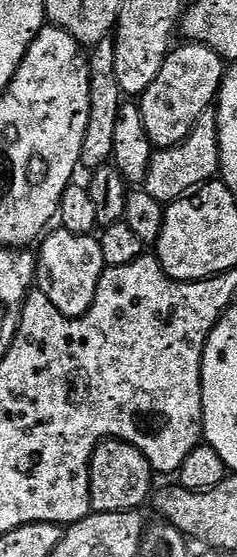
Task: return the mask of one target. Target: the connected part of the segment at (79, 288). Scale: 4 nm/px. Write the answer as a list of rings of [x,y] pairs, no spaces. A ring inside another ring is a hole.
[[[62,227],[56,230],[56,233],[48,232],[37,249],[37,289],[61,311],[61,315],[84,317],[105,268],[99,238],[86,233],[70,233]]]

